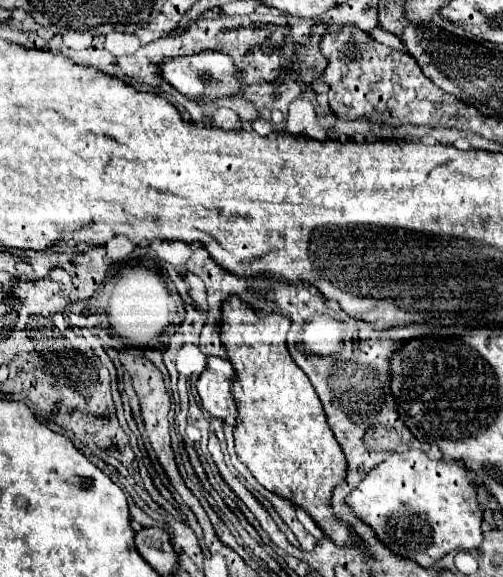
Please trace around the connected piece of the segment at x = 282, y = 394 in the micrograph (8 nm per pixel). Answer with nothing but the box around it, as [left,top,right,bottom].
[220,296,352,544]

